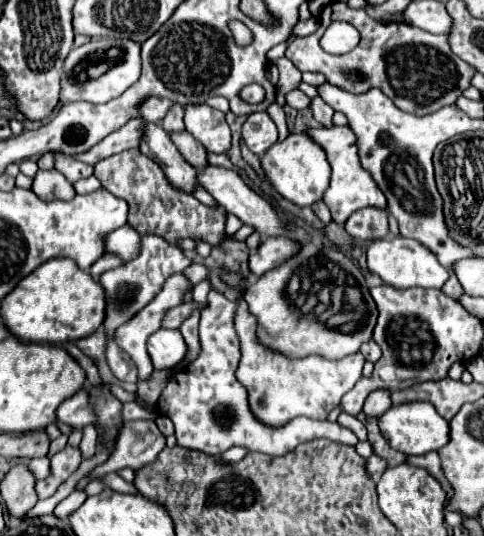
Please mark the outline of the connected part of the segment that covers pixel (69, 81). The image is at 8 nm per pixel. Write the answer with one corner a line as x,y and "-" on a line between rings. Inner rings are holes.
116,39
90,41
90,43
86,43
86,45
78,47
78,49
72,49
70,55
66,57
64,67
62,67
62,75
60,75
60,97
58,97
58,103
60,103
60,105
64,105
64,103
74,103
74,101
106,103
106,101
114,99
114,97
122,95
134,81
138,81
138,77
140,77
140,45
138,45
138,43
132,43
132,41
128,41
128,39
122,39
122,41
116,41
-
110,47
118,47
118,49
124,51
124,59
122,59
118,65
110,67
102,77
90,79
90,81
84,81
84,83
80,83
80,81
76,81
76,79
70,77
72,69
74,69
88,53
94,53
94,51
98,51
98,49
110,49

